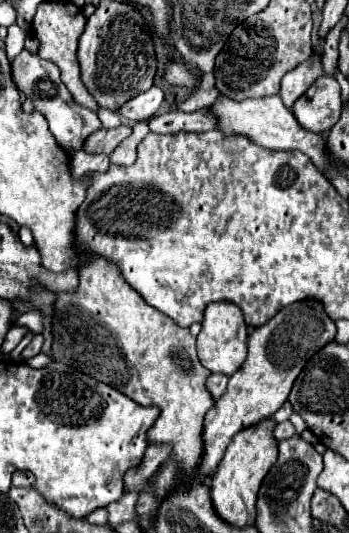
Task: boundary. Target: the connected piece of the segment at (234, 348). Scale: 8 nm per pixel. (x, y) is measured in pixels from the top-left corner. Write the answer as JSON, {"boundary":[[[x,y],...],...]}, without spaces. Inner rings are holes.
{"boundary":[[[214,302],[204,312],[202,332],[198,334],[198,358],[204,368],[224,376],[232,376],[246,360],[246,338],[248,326],[244,322],[242,310],[232,302]]]}

